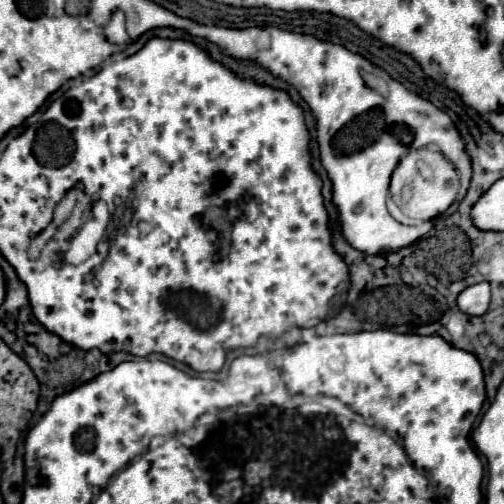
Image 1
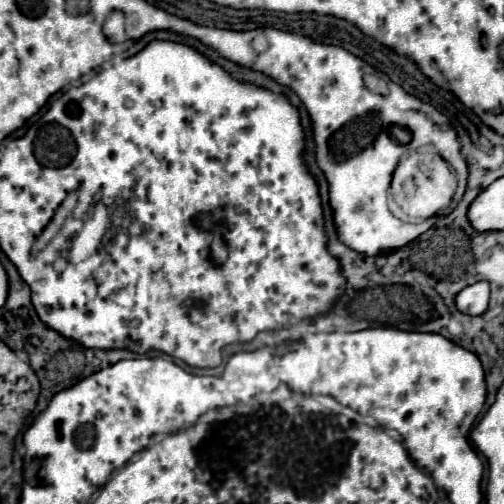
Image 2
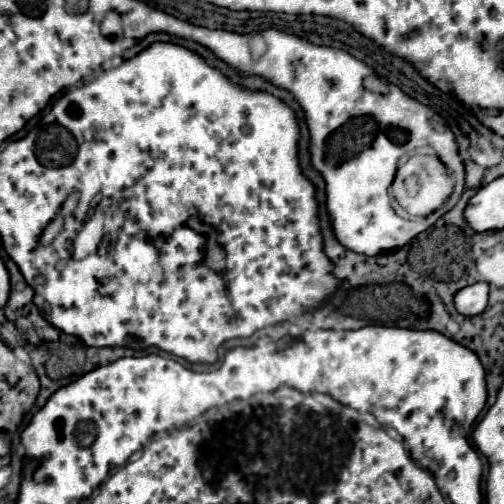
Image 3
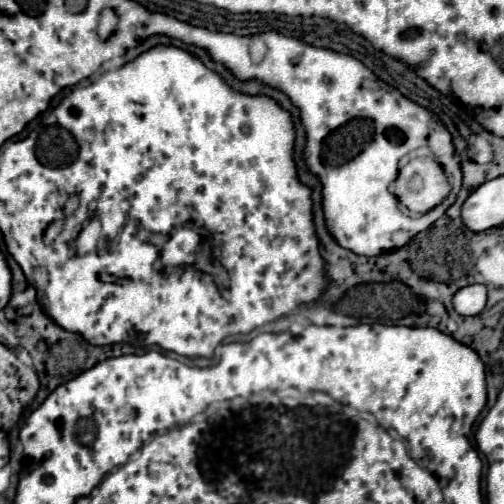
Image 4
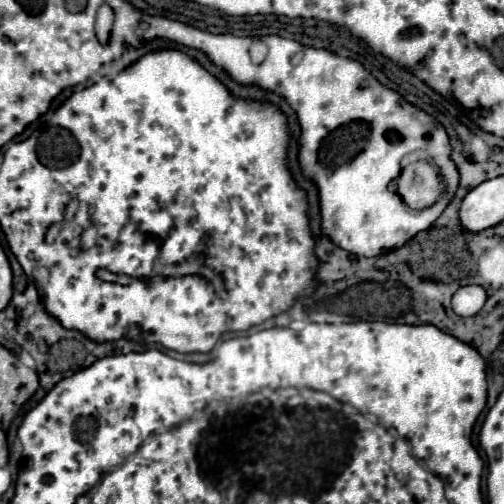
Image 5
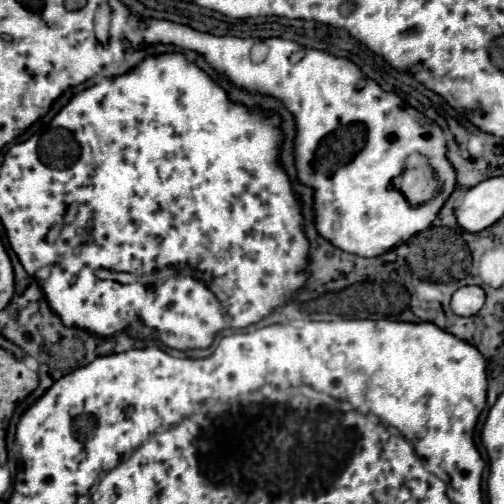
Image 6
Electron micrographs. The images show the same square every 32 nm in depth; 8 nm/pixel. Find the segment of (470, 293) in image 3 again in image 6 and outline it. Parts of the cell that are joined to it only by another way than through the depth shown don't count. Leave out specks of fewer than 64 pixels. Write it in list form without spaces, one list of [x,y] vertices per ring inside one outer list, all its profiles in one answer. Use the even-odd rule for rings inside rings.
[[[464,286],[454,292],[450,308],[458,316],[474,316],[484,306],[484,300],[486,294],[480,286]]]

